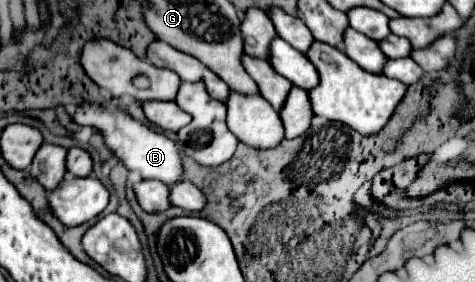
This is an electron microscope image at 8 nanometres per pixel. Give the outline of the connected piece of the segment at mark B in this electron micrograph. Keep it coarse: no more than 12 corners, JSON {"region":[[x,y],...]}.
{"region":[[83,103],[129,171],[169,187],[185,179],[179,145],[121,111]]}

